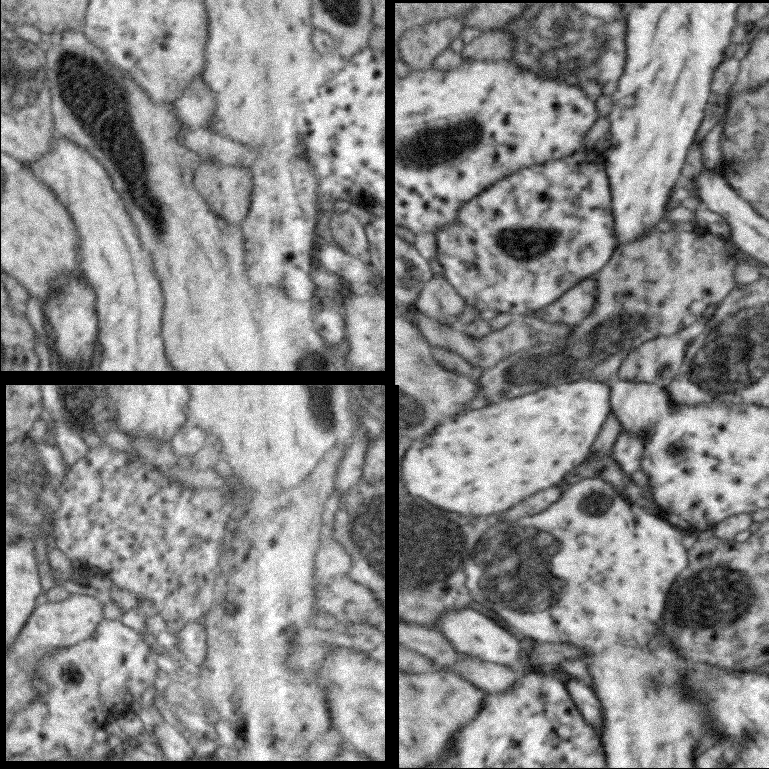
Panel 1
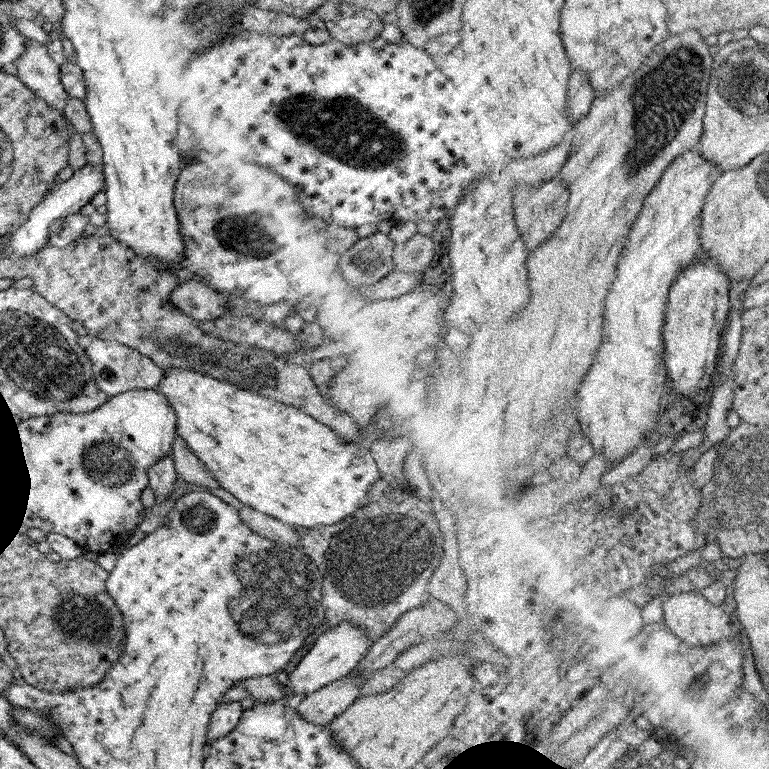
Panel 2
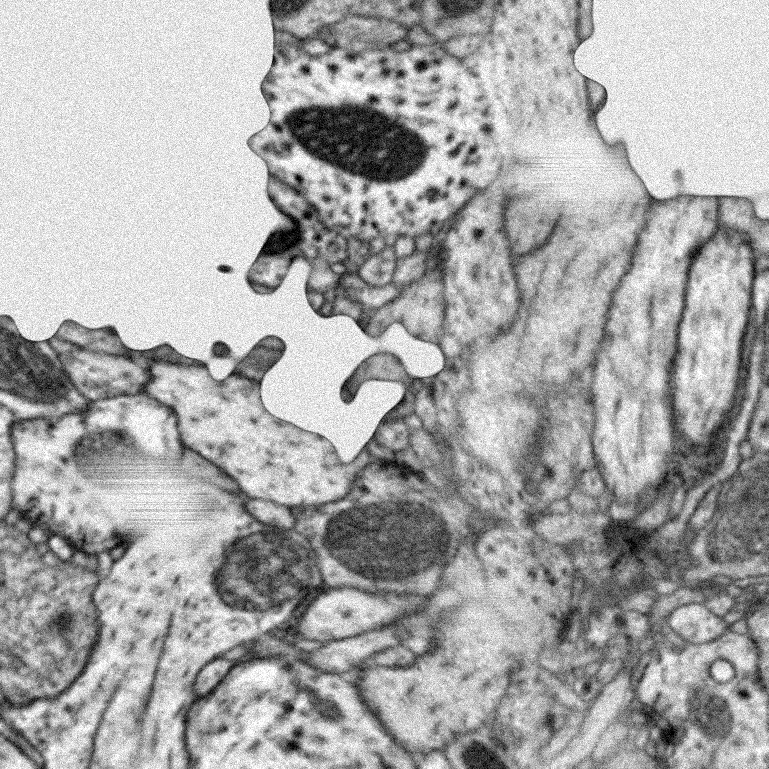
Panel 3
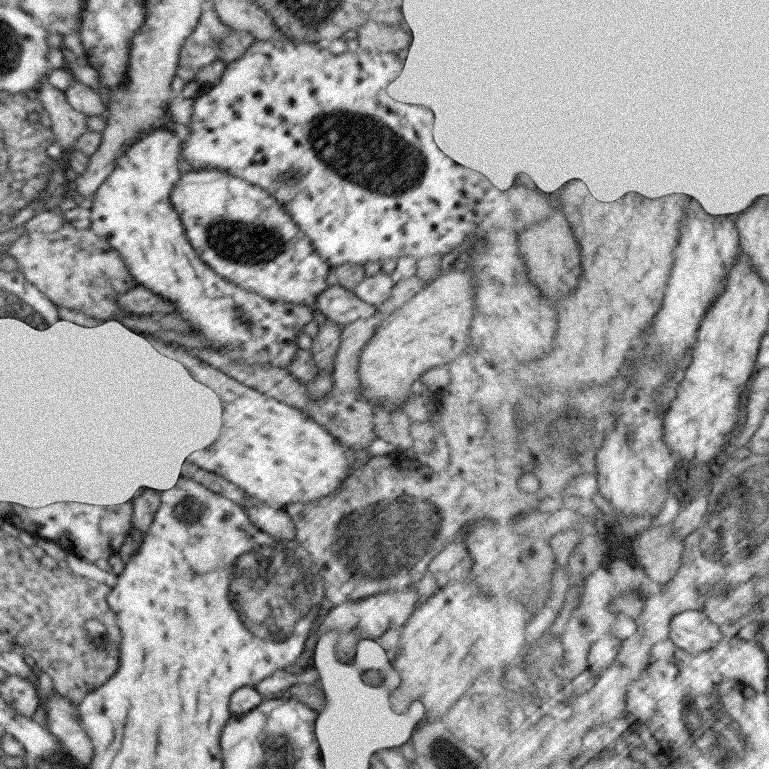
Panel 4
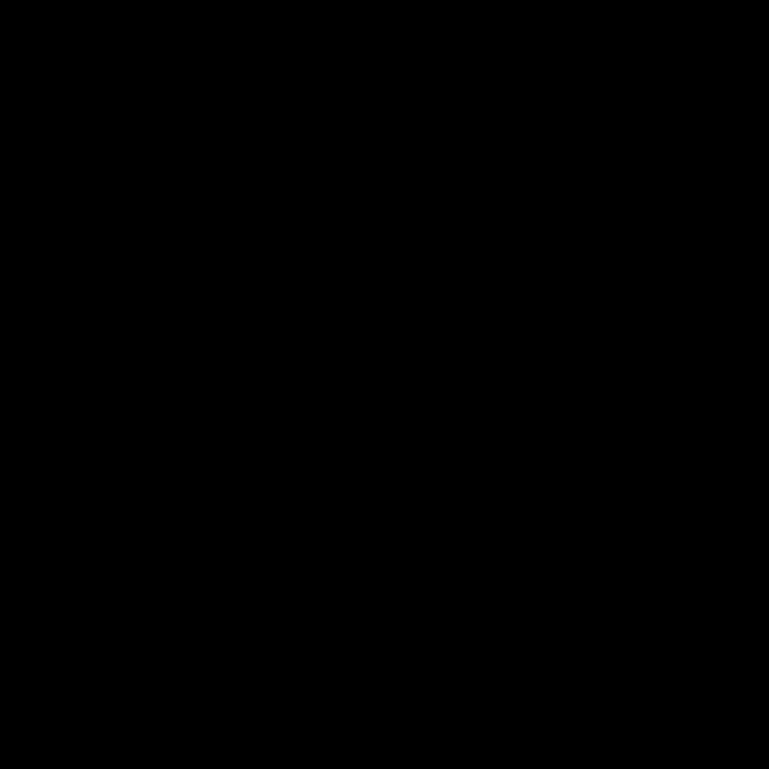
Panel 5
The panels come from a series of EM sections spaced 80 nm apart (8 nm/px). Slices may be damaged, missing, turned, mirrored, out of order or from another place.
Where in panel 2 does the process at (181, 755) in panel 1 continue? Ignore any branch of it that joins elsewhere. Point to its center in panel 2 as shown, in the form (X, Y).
(602, 761)

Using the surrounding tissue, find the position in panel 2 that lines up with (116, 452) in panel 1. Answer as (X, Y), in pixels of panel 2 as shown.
(651, 445)

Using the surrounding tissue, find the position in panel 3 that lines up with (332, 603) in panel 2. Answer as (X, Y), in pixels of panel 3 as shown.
(327, 574)

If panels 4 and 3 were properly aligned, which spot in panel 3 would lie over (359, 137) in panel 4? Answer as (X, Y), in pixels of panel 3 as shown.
(349, 129)

